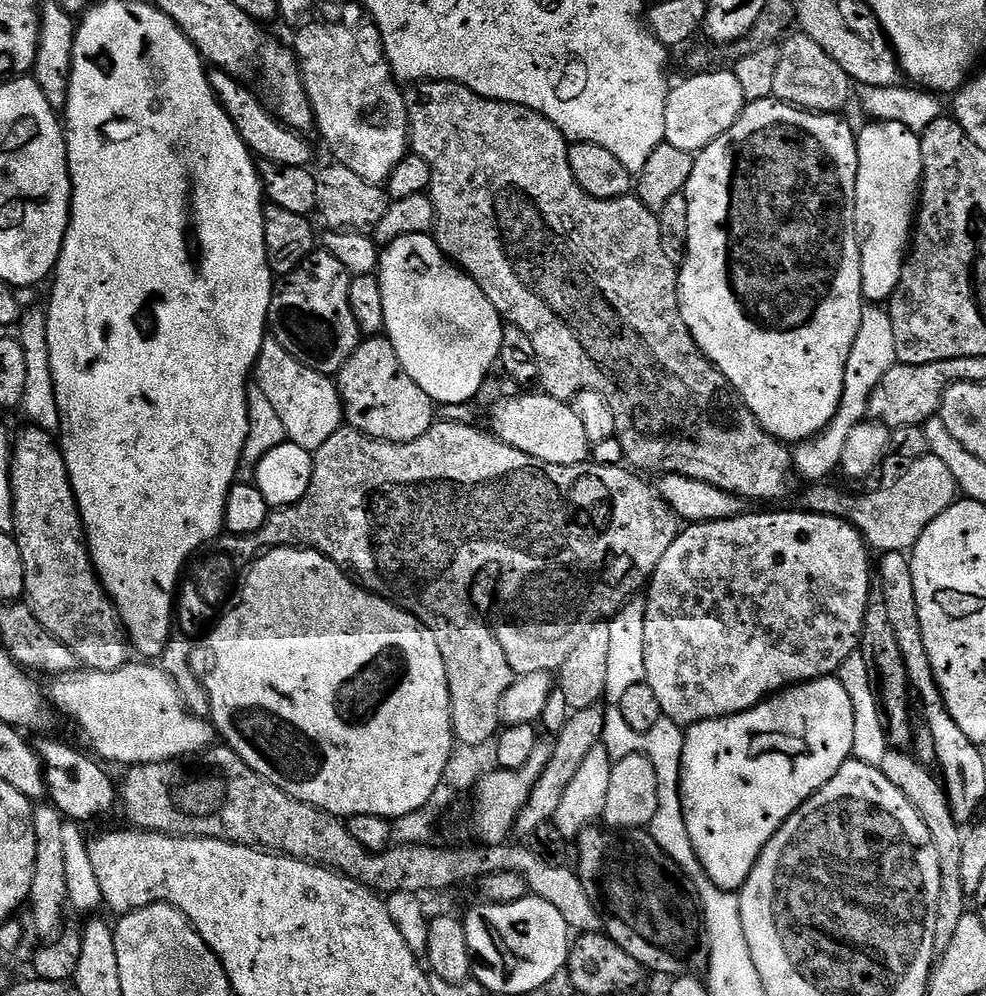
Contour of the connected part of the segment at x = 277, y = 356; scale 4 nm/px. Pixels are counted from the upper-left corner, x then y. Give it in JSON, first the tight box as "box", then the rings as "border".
{"box":[254,339,345,453],"border":[[[265,339],[262,350],[256,359],[254,383],[266,394],[291,443],[302,446],[302,450],[315,453],[345,423],[344,405],[340,402],[340,390],[333,377],[310,370],[294,354],[282,350],[277,340]]]}

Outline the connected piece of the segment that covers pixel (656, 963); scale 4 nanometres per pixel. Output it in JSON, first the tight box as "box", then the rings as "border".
{"box":[574,826,708,978],"border":[[[593,826],[582,830],[582,834],[576,837],[574,841],[574,870],[580,876],[582,882],[582,890],[586,890],[586,898],[590,898],[590,902],[600,912],[600,923],[603,931],[618,946],[622,946],[622,950],[626,950],[626,954],[630,954],[630,958],[637,960],[649,973],[661,972],[667,978],[675,978],[678,976],[690,976],[700,974],[708,967],[708,952],[702,950],[706,944],[706,929],[704,926],[704,914],[699,896],[696,894],[695,888],[691,883],[686,882],[682,875],[680,867],[677,866],[670,858],[670,854],[666,854],[666,850],[662,850],[662,846],[658,846],[658,842],[654,842],[651,831],[648,830],[609,830],[604,826]]]}

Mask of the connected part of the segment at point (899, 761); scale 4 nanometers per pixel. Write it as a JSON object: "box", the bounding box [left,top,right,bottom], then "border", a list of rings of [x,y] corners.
{"box":[880,750,966,954],"border":[[[889,750],[886,758],[882,758],[880,772],[906,794],[906,798],[918,810],[922,822],[926,822],[926,830],[930,830],[930,838],[934,838],[934,850],[938,850],[938,866],[940,867],[940,897],[934,922],[934,946],[937,953],[943,954],[946,946],[950,946],[950,938],[954,938],[954,930],[958,922],[962,922],[966,911],[966,897],[962,890],[962,838],[964,832],[956,823],[948,806],[948,796],[944,793],[943,783],[934,775],[933,769],[917,760],[906,750]]]}

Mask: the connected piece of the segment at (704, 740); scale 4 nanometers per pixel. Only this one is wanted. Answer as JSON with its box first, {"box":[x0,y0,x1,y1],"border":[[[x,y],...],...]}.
{"box":[680,675,854,892],"border":[[[835,675],[823,676],[817,680],[806,680],[803,684],[793,684],[783,692],[775,693],[756,705],[755,708],[739,712],[733,716],[719,716],[717,720],[703,720],[691,725],[684,733],[684,749],[682,750],[682,762],[680,763],[680,797],[682,798],[682,810],[686,830],[690,834],[692,849],[704,868],[704,875],[710,878],[720,888],[727,892],[736,892],[744,887],[754,870],[756,860],[762,854],[762,850],[774,838],[774,834],[783,824],[789,820],[814,795],[834,774],[838,774],[841,766],[852,756],[854,746],[854,706],[850,702],[850,694],[846,694],[846,688]]]}

